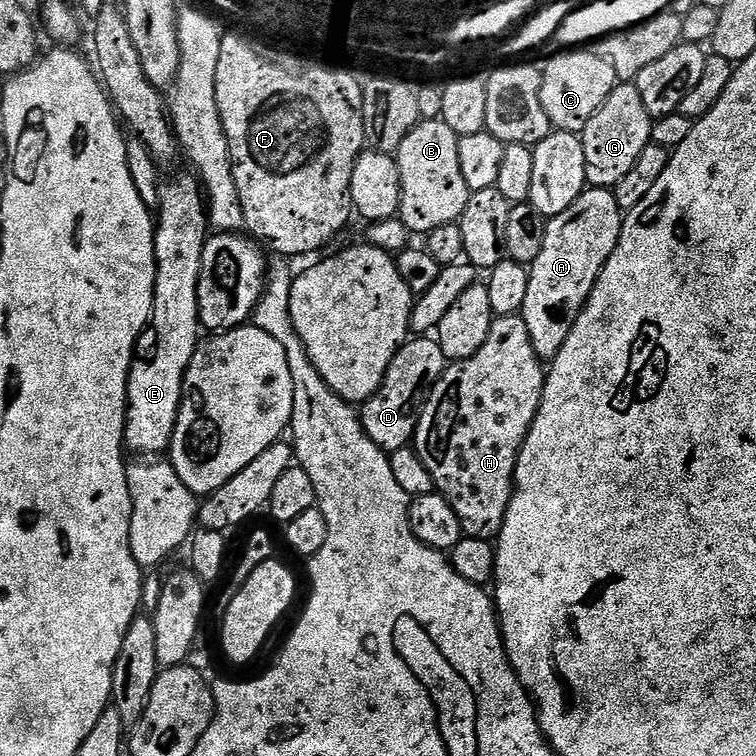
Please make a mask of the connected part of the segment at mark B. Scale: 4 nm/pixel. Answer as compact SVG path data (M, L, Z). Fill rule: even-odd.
M441 118L421 120L402 138L394 159L400 175L400 211L398 218L407 226L409 233L427 234L438 226L455 224L466 210L470 195L466 178L458 167L458 142L460 137Z

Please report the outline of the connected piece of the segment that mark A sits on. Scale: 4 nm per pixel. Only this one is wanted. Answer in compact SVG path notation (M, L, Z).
M585 187L579 198L562 214L551 217L544 225L542 250L538 250L538 258L528 268L530 287L526 289L523 318L526 330L530 334L530 342L534 342L534 350L540 355L541 361L550 362L562 350L578 314L584 309L584 303L590 298L594 286L598 282L600 272L606 266L610 254L618 246L620 231L624 225L622 209L616 201L615 191L611 188Z

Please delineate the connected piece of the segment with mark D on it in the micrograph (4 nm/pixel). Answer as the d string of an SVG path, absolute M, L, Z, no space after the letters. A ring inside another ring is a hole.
M412 338L396 351L386 370L382 386L370 399L364 401L358 412L366 434L379 448L391 454L394 450L407 448L413 443L418 409L426 393L444 373L445 367L442 346L436 338Z

